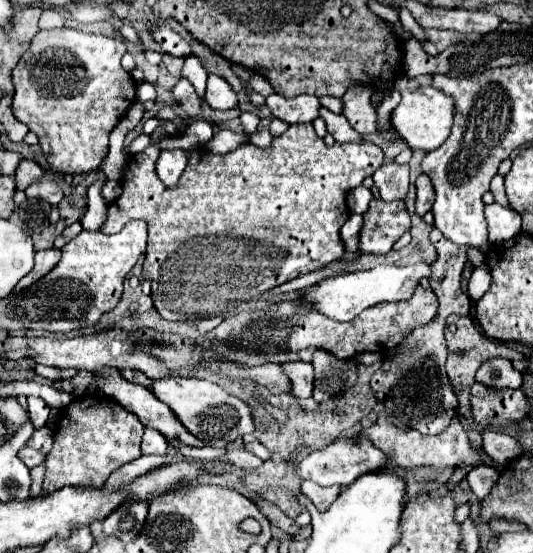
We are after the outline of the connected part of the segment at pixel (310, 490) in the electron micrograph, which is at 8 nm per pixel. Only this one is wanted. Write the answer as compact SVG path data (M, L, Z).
M302 481L300 491L316 505L318 511L326 511L330 507L330 503L340 495L340 487L338 485L320 487L314 481Z

